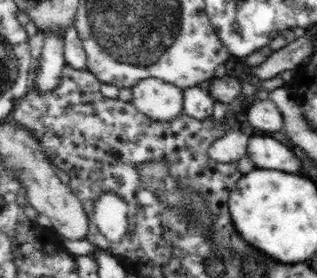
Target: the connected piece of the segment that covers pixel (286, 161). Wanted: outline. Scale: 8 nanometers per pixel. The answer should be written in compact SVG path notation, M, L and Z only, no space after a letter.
M251 135L246 153L251 156L255 168L278 169L294 174L301 169L301 159L272 136Z

